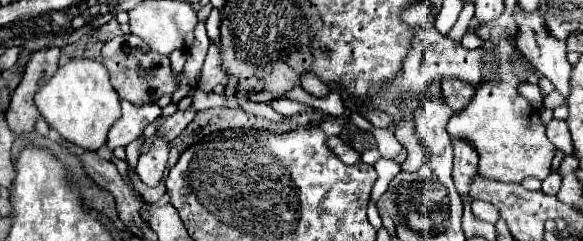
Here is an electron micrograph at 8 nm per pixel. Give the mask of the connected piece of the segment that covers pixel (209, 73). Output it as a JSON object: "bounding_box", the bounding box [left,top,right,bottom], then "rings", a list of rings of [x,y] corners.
{"bounding_box":[199,45,227,91],"rings":[[[211,45],[209,53],[207,53],[207,59],[205,59],[205,65],[203,65],[203,79],[199,81],[199,89],[213,91],[213,87],[219,85],[219,83],[227,85],[227,73],[221,67],[219,47]]]}

